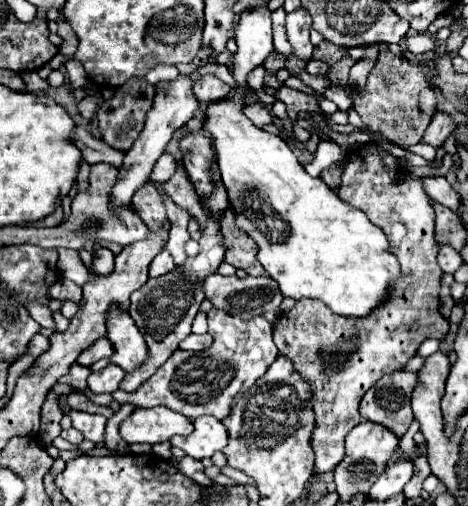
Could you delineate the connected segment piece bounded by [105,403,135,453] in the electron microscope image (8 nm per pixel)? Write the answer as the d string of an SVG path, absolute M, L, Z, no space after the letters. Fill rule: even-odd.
M123 403L121 409L107 421L107 431L105 431L105 447L107 449L111 449L111 451L123 451L125 453L127 443L119 435L119 425L121 425L123 419L127 419L127 415L133 413L133 409L135 409L135 405Z

